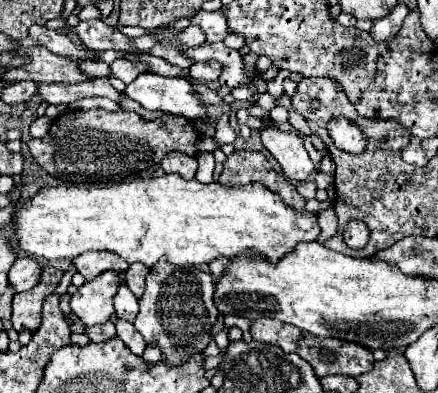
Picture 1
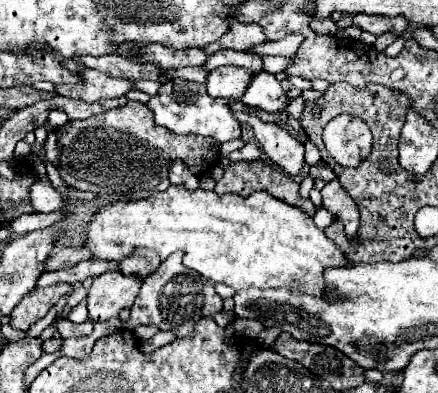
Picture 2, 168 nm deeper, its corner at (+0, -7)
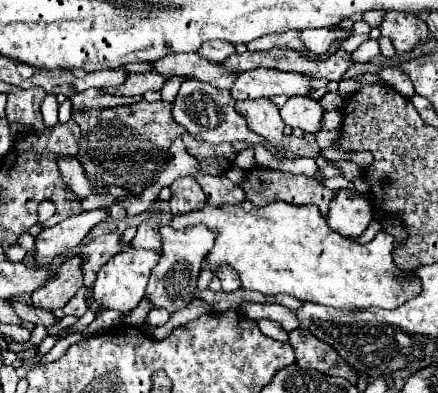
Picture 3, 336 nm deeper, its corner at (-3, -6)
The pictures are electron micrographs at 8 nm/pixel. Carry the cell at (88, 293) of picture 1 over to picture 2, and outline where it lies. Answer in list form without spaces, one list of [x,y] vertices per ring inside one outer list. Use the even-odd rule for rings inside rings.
[[[112,270],[112,272],[104,272],[100,276],[94,278],[94,284],[90,286],[88,292],[88,312],[90,312],[90,320],[92,322],[104,322],[108,318],[118,316],[124,308],[132,306],[132,300],[138,296],[142,280],[138,276],[124,276],[120,270]]]

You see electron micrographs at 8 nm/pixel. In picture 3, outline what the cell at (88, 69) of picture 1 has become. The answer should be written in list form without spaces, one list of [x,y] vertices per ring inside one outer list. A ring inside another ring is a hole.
[[[171,79],[171,81],[167,81],[165,85],[163,85],[163,89],[161,89],[161,99],[163,101],[173,101],[175,99],[175,95],[177,95],[177,91],[179,91],[179,83],[181,83],[183,79]]]

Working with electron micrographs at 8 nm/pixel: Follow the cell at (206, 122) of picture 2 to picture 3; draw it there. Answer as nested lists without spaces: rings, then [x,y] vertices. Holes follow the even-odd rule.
[[[187,79],[181,83],[181,89],[173,101],[173,119],[183,125],[193,137],[207,141],[207,143],[233,143],[233,141],[249,141],[249,143],[263,143],[261,135],[255,135],[241,113],[235,109],[235,99],[231,99],[227,89],[217,89],[209,83]]]

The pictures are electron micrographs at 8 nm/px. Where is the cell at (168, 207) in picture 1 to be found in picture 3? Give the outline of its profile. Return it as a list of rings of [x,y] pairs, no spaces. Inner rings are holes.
[[[205,201],[203,209],[171,215],[169,221],[173,229],[199,223],[205,223],[217,235],[215,247],[205,255],[207,265],[213,271],[223,265],[235,269],[243,289],[261,291],[269,297],[287,293],[299,301],[313,301],[337,309],[395,309],[419,293],[417,281],[411,285],[401,285],[397,281],[397,277],[405,273],[395,267],[391,257],[395,243],[393,235],[379,231],[371,243],[359,245],[333,231],[315,205],[275,201],[257,207],[251,201],[243,201],[215,207]]]

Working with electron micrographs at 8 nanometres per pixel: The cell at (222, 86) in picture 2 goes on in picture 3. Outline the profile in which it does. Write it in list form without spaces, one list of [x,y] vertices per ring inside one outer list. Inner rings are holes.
[[[251,69],[237,73],[231,85],[233,99],[257,99],[273,95],[307,95],[309,81],[299,73],[285,73],[275,69]]]

